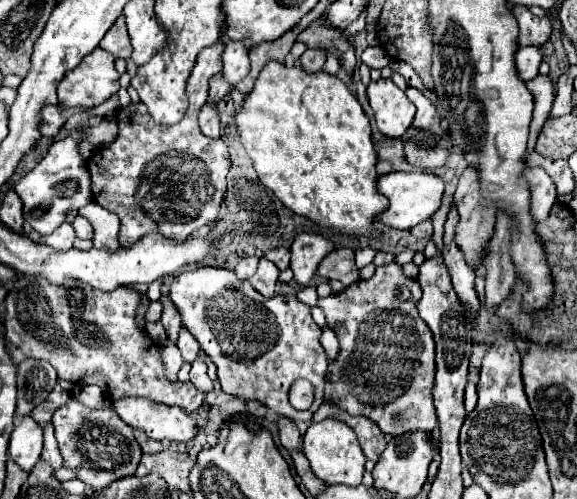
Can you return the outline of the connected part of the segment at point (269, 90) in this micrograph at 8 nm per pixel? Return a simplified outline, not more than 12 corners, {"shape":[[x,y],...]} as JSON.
{"shape":[[272,60],[236,124],[260,182],[378,238],[370,120],[340,78]]}

